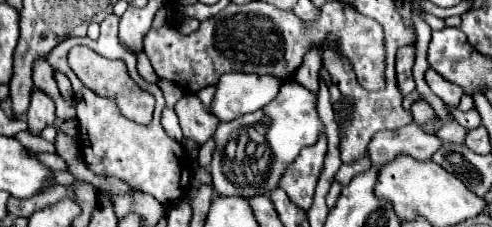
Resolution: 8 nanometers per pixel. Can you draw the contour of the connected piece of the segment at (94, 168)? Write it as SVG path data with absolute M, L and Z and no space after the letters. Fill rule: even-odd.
M107 16L101 22L101 34L97 40L89 40L89 38L67 38L63 42L59 42L59 46L55 46L49 54L47 54L47 62L67 74L67 78L73 84L73 94L75 94L75 108L77 108L77 122L79 122L79 148L83 150L83 160L87 164L87 168L95 174L103 174L103 176L117 176L121 180L125 180L127 184L139 188L145 194L155 196L163 206L169 206L173 200L181 198L185 194L185 190L189 188L189 176L191 176L191 160L187 150L175 142L173 138L167 136L167 132L163 130L159 118L161 118L161 110L165 108L165 100L163 100L163 92L159 90L157 84L149 84L149 82L139 82L137 76L137 58L133 52L127 52L121 44L119 44L119 36L117 36L117 26L119 26L119 18L117 16ZM83 44L83 46L91 46L97 54L105 56L105 58L117 58L121 62L125 62L129 76L145 90L145 92L153 92L155 96L155 112L153 112L153 120L151 124L143 126L137 122L131 122L129 118L125 118L123 114L119 114L115 102L107 100L107 98L99 98L97 94L93 94L91 90L87 90L87 86L83 86L83 82L75 76L75 72L69 68L67 64L67 54L73 46Z

